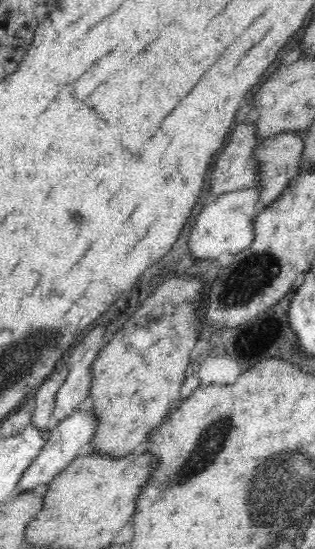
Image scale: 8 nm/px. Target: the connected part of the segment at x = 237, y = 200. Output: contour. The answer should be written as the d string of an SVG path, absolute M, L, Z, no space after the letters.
M248 188L210 198L188 232L188 254L194 262L213 262L216 258L236 254L249 247L253 239L253 220L260 207L257 204L257 188Z

